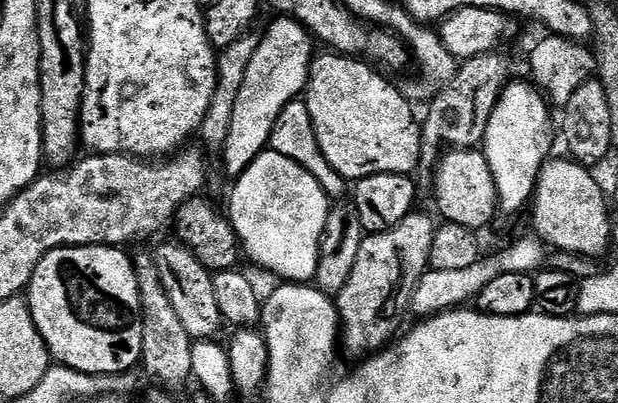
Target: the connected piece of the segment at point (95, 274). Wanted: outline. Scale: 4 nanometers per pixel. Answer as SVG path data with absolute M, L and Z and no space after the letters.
M68 245L65 249L54 249L36 267L36 271L30 277L30 283L25 290L24 297L30 307L30 314L44 339L44 343L50 348L50 356L57 364L67 365L69 369L75 369L81 373L92 373L95 375L117 375L131 372L142 360L142 307L140 287L137 283L137 271L134 262L127 250L112 245Z

